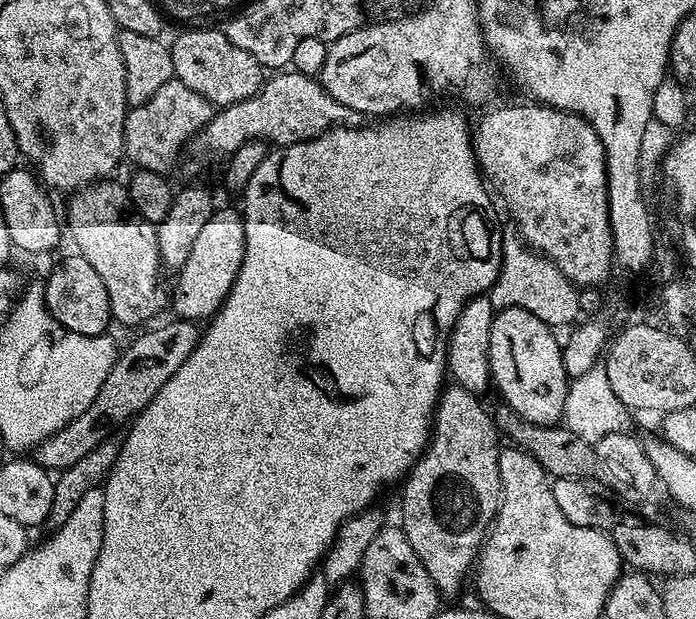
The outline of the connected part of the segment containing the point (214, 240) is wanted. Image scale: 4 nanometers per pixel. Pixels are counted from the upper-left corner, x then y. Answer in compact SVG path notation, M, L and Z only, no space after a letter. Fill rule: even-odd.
M221 207L206 222L206 227L198 234L194 246L190 249L190 258L186 258L186 266L175 273L176 289L170 292L170 308L182 320L207 322L216 315L223 306L224 299L230 294L238 272L244 261L246 250L246 230L244 218L239 211Z

